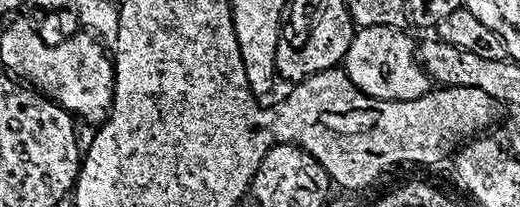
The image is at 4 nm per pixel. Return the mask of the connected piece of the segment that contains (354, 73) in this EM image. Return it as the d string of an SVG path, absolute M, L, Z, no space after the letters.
M368 27L355 32L344 58L344 72L361 93L385 101L410 101L415 97L416 45L402 31L398 27Z

